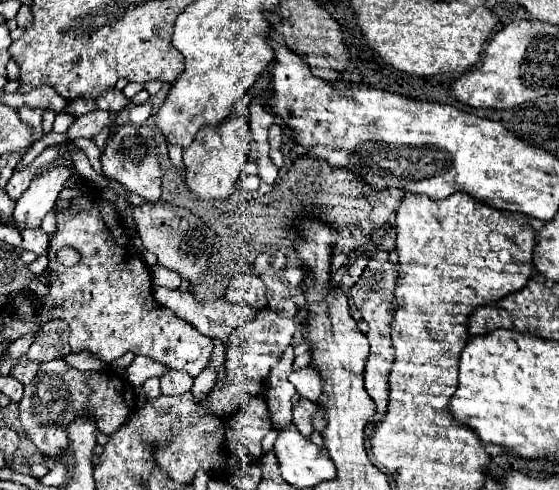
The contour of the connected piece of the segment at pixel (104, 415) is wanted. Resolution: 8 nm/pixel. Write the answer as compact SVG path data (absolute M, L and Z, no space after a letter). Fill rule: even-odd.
M64 358L42 362L34 380L24 386L24 398L20 402L20 422L32 442L46 456L64 454L68 448L66 426L76 414L92 414L94 422L104 434L114 434L124 420L136 408L134 386L118 372L80 372L72 368Z

